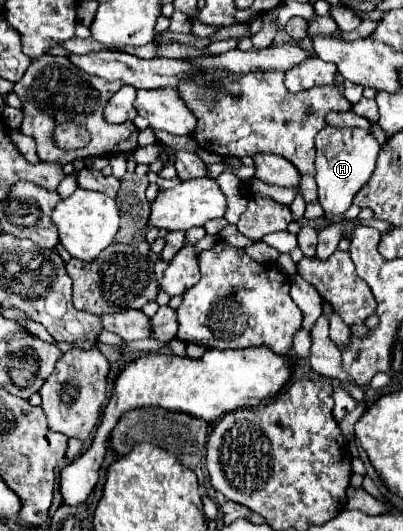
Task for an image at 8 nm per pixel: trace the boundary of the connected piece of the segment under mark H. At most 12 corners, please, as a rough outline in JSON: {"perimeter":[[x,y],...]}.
{"perimeter":[[370,131],[316,135],[318,201],[338,217],[376,169]]}

